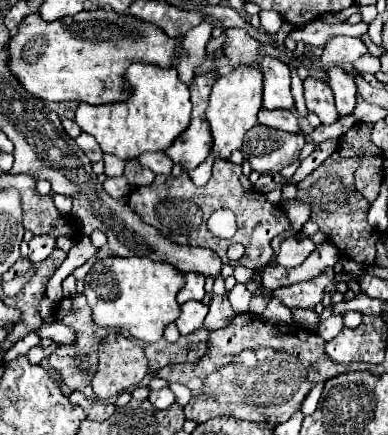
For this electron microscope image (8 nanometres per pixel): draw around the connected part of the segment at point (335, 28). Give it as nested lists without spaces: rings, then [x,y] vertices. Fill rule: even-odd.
[[[315,19],[313,23],[309,25],[303,25],[303,27],[297,27],[289,39],[293,41],[303,41],[305,45],[313,45],[313,47],[323,47],[329,37],[333,35],[351,35],[351,37],[361,37],[363,33],[367,33],[369,25],[367,23],[357,23],[357,25],[351,25],[351,23],[325,23],[321,19]]]

